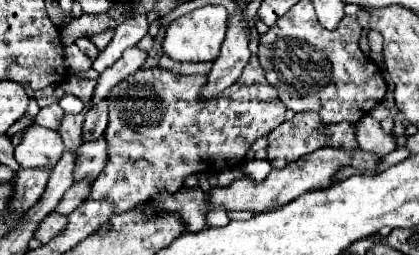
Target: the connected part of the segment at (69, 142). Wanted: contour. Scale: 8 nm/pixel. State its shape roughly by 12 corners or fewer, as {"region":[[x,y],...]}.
{"region":[[84,114],[64,116],[60,136],[66,150],[82,144]]}

